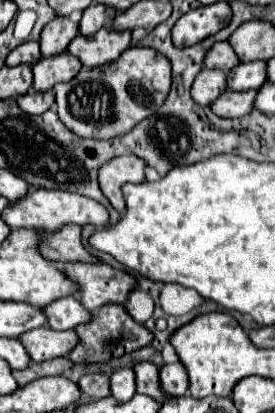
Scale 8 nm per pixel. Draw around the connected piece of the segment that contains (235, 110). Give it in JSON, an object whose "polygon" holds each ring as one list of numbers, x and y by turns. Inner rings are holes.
{"polygon":[[226,90,224,96,218,96,210,104,210,108,220,118,242,118,252,110,254,98,256,98,256,90,246,90,246,92]]}

